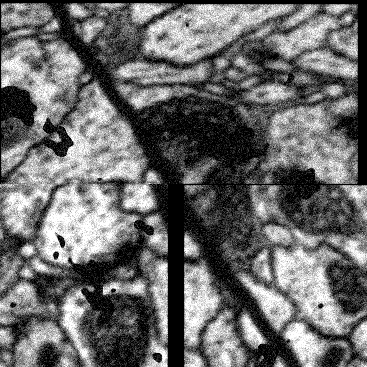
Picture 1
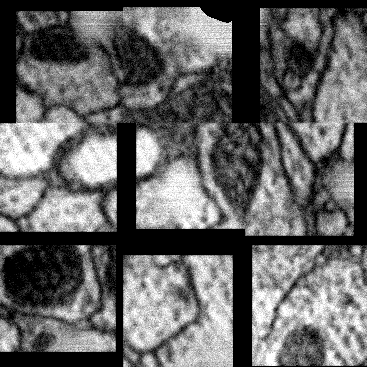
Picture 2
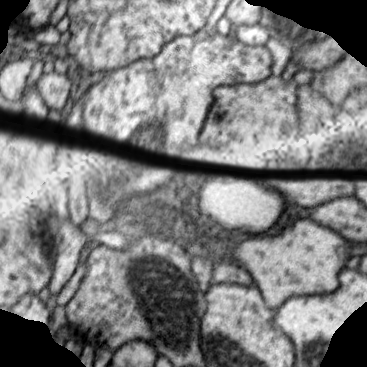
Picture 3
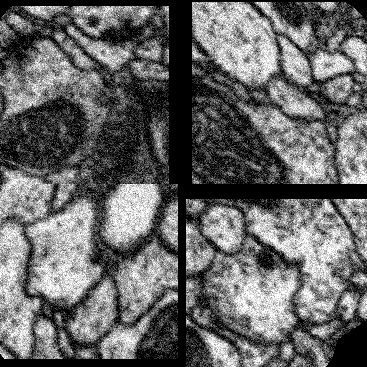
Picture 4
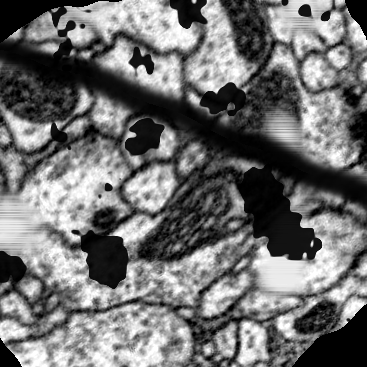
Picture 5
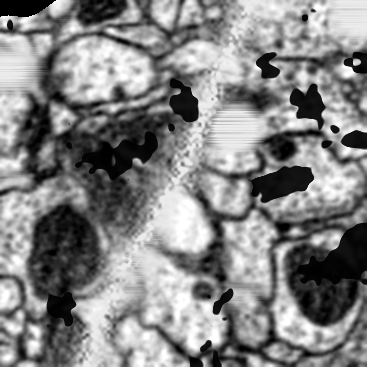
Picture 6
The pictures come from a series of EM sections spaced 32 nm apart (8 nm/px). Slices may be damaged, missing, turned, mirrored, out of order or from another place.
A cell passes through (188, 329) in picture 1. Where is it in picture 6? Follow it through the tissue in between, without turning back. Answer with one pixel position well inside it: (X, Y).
(244, 253)

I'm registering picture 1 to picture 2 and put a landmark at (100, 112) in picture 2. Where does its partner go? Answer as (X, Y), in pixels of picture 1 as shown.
(270, 265)

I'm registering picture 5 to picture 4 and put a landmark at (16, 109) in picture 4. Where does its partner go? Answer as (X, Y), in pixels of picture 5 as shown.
(303, 103)

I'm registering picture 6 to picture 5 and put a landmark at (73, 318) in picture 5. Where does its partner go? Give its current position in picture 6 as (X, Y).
(336, 62)

